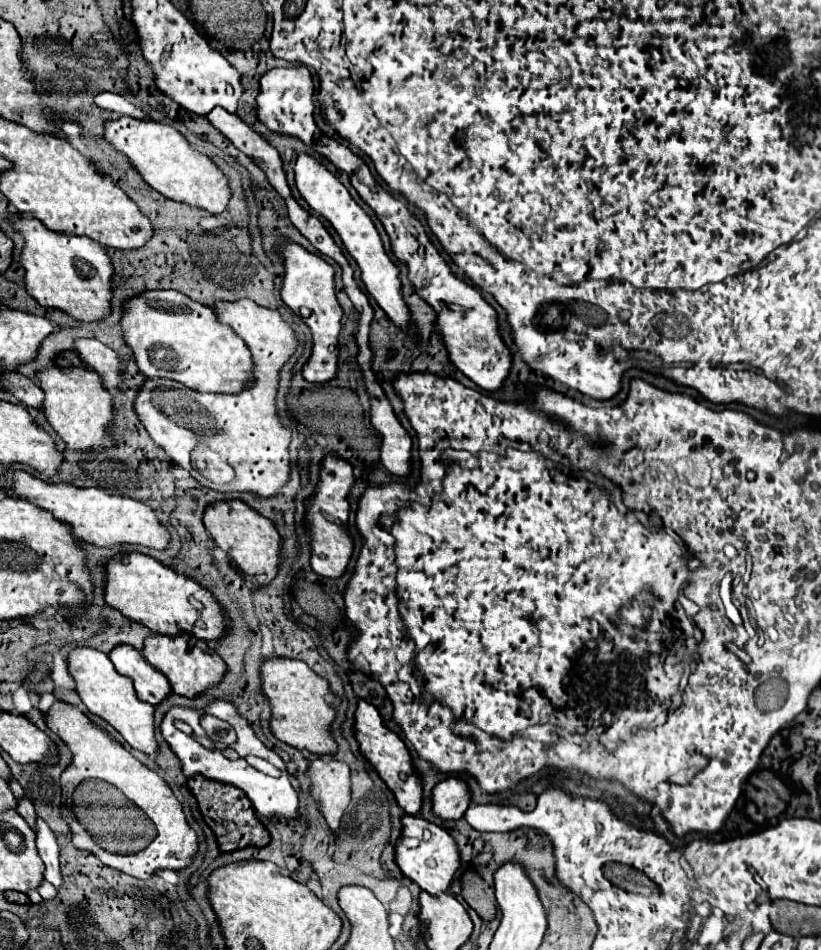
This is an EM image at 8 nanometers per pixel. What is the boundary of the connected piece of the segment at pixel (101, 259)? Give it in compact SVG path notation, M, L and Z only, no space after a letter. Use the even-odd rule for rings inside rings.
M13 218L13 226L25 240L25 250L21 254L21 264L25 268L27 290L29 290L31 296L35 296L35 300L41 306L57 308L57 310L69 314L71 318L75 318L79 322L99 322L101 318L105 318L111 312L113 262L111 262L109 252L101 244L93 242L87 236L67 236L67 234L51 232L39 220Z

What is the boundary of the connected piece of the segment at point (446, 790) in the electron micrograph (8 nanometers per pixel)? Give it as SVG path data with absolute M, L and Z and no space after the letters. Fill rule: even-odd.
M447 778L433 788L433 812L443 820L459 820L471 804L471 790L461 778Z

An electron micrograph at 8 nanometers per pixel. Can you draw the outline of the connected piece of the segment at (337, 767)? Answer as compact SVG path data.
M317 758L307 770L311 794L319 802L331 832L339 832L343 812L351 800L349 776L349 766L335 758Z

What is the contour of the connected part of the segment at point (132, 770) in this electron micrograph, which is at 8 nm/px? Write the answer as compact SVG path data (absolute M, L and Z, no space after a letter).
M57 700L51 706L51 710L45 714L45 720L47 720L49 728L55 734L59 734L73 752L73 764L61 776L61 788L63 788L63 794L67 798L71 798L71 792L75 792L75 788L81 782L103 780L103 782L119 788L135 806L143 808L143 812L147 812L147 816L151 818L151 822L157 828L157 836L151 842L151 846L147 846L143 852L135 852L131 856L119 856L119 854L113 854L113 852L103 852L103 848L99 848L91 840L91 836L85 828L79 828L77 832L73 832L73 842L75 842L77 848L93 852L107 866L111 866L115 870L121 870L121 872L125 872L133 878L151 878L159 870L167 870L167 868L169 870L183 870L183 868L193 864L193 860L197 856L197 848L199 848L197 832L187 824L181 802L175 798L169 784L157 772L143 766L113 736L109 736L101 728L97 728L79 708L71 706L71 704L65 704L65 702Z

